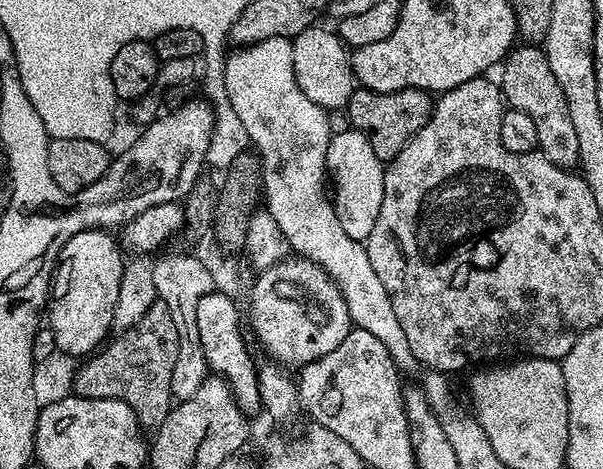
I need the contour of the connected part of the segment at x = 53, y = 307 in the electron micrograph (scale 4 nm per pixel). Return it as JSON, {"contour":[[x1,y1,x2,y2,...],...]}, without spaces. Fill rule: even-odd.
{"contour":[[99,228,76,232,75,238,67,241,58,251,55,271,51,276,51,295,47,301,47,324,55,334,58,353,66,352,69,356,88,357,98,351,110,335,113,311,115,302,119,302,119,286,123,282,126,261,121,260,122,245,118,241,117,245,109,236,112,235,108,231]]}

